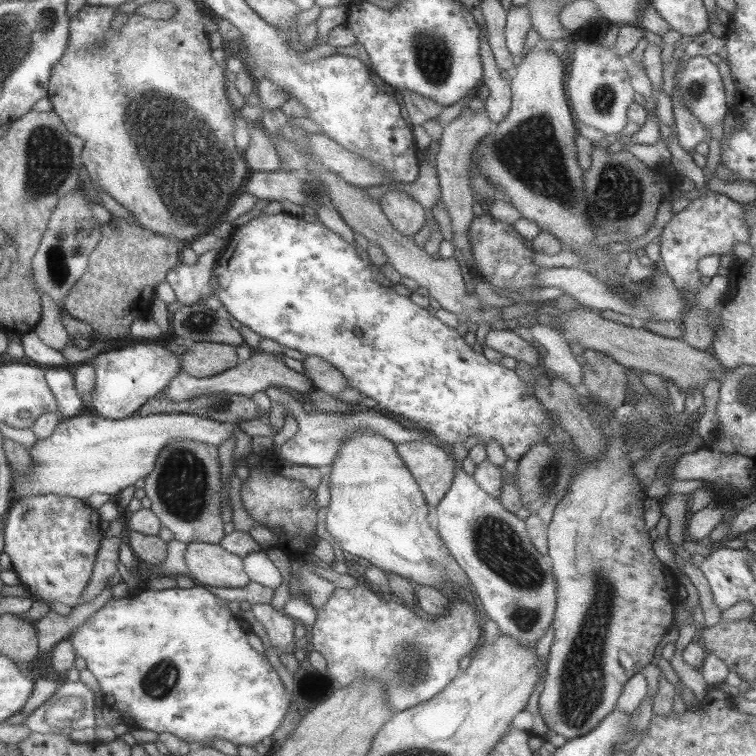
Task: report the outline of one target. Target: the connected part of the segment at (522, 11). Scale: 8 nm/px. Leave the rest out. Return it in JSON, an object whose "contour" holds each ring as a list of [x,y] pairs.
{"contour":[[[524,2],[522,5],[513,5],[507,12],[507,26],[505,27],[505,38],[508,50],[514,58],[523,55],[524,42],[528,32],[533,29],[531,10]]]}

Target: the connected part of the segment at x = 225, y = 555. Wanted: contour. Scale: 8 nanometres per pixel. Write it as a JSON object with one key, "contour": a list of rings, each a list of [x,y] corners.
{"contour":[[[188,543],[186,562],[192,578],[206,587],[244,588],[251,580],[243,567],[243,558],[219,544]]]}

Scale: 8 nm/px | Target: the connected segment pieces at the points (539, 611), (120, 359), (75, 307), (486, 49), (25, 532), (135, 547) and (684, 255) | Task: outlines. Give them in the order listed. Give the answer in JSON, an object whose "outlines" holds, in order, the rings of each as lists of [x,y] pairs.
{"outlines":[[[[456,460],[455,473],[453,478],[453,483],[448,489],[448,492],[444,495],[444,498],[440,500],[440,504],[436,506],[436,518],[438,519],[438,532],[443,538],[450,554],[457,560],[457,563],[464,569],[464,572],[469,578],[469,582],[472,586],[473,599],[479,608],[483,611],[483,615],[487,618],[490,618],[498,624],[499,630],[502,633],[511,636],[514,639],[518,639],[523,645],[528,645],[530,650],[535,650],[536,643],[539,638],[545,634],[548,630],[550,624],[553,623],[553,618],[555,617],[556,607],[557,607],[557,582],[555,579],[555,574],[552,568],[552,565],[547,558],[543,555],[534,545],[532,539],[530,538],[527,522],[521,520],[518,516],[509,512],[501,504],[501,499],[498,497],[493,497],[491,494],[488,494],[485,490],[480,488],[480,485],[474,480],[474,477],[470,471],[465,469],[465,462]]],[[[154,340],[128,344],[110,351],[102,351],[91,362],[82,362],[72,367],[76,391],[80,396],[92,393],[96,414],[110,420],[131,417],[146,402],[160,395],[176,374],[181,372],[182,356],[173,353],[169,346]]],[[[113,216],[101,228],[101,239],[92,251],[88,268],[78,282],[67,292],[63,304],[64,312],[78,320],[87,322],[95,330],[95,337],[110,339],[129,335],[130,325],[136,318],[152,314],[151,305],[156,298],[155,288],[166,280],[167,272],[182,262],[181,250],[184,240],[158,235],[142,226],[132,226],[123,218]]],[[[478,24],[478,28],[480,28],[480,52],[483,60],[483,80],[485,85],[491,90],[490,95],[485,100],[485,109],[488,111],[489,117],[491,118],[491,122],[496,122],[497,124],[506,118],[506,115],[510,112],[511,104],[512,104],[512,93],[511,93],[511,81],[510,79],[505,79],[500,76],[501,68],[498,66],[496,62],[494,53],[489,44],[489,40],[484,38],[484,35],[481,32],[481,27]]],[[[55,494],[25,496],[12,503],[5,517],[3,551],[11,558],[13,570],[30,593],[48,604],[62,603],[74,608],[80,604],[81,592],[92,576],[97,552],[104,538],[101,522],[97,510],[88,506],[86,500]]],[[[127,530],[125,541],[134,556],[140,561],[145,561],[146,564],[162,564],[167,557],[167,543],[158,535],[152,536]]],[[[716,191],[692,199],[682,212],[673,215],[661,232],[660,256],[674,286],[687,298],[687,309],[681,318],[686,333],[681,339],[698,350],[710,350],[715,335],[715,330],[709,325],[711,312],[720,307],[731,283],[727,276],[717,274],[711,278],[709,285],[704,285],[700,281],[702,275],[697,270],[697,262],[704,256],[734,254],[733,244],[747,242],[748,237],[749,226],[743,203]]]]}

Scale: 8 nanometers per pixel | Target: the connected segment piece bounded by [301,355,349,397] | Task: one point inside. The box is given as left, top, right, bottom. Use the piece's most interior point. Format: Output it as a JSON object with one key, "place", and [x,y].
{"place":[325,377]}

